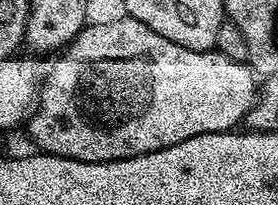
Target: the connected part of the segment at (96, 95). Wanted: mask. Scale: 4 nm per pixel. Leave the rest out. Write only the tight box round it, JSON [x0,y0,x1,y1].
[27,16,259,162]

